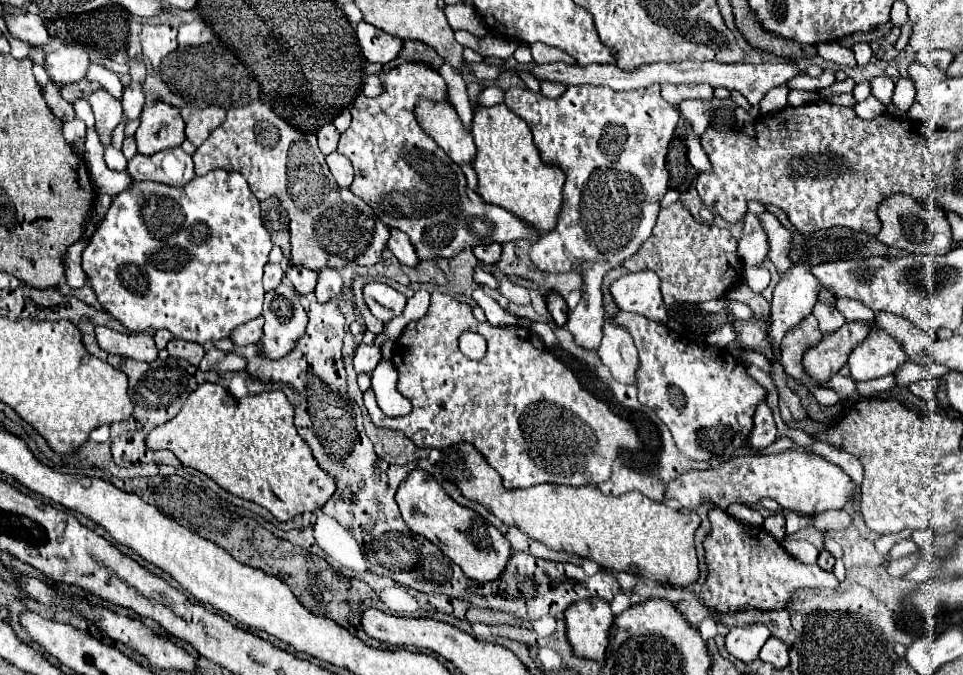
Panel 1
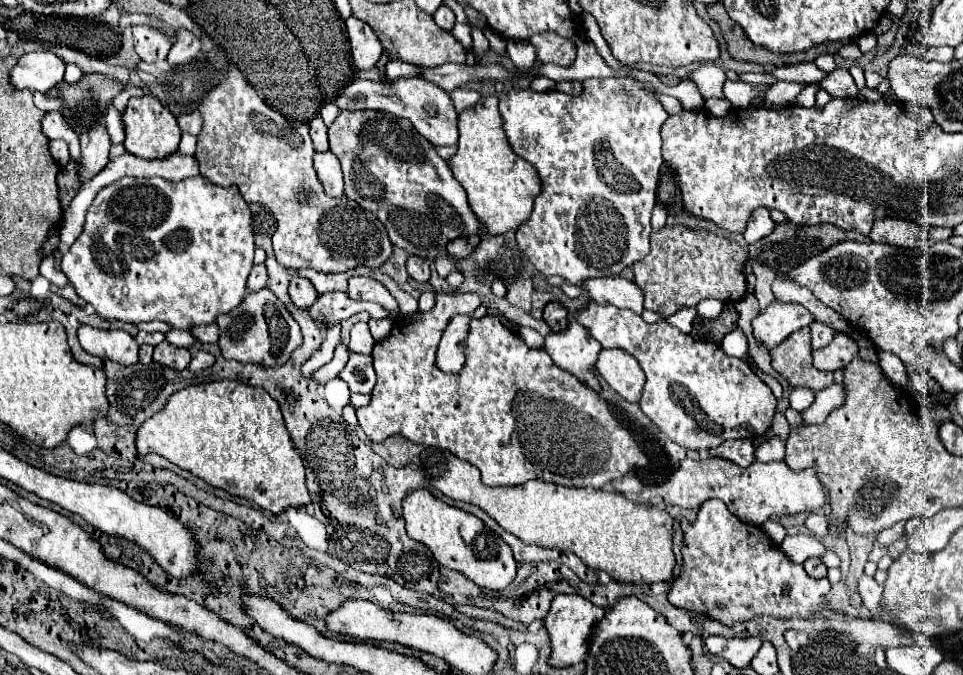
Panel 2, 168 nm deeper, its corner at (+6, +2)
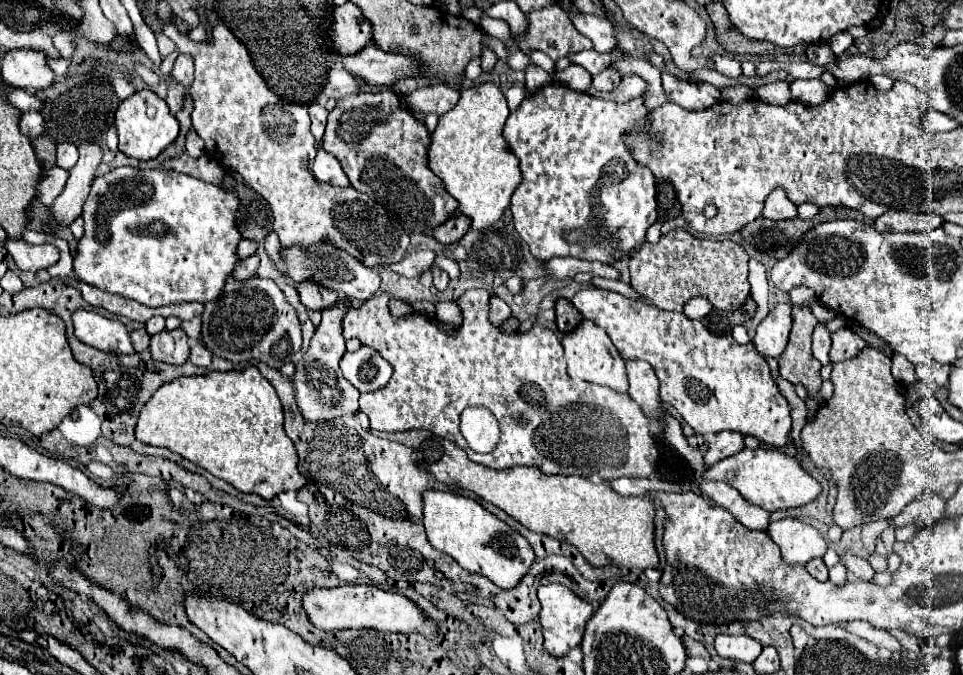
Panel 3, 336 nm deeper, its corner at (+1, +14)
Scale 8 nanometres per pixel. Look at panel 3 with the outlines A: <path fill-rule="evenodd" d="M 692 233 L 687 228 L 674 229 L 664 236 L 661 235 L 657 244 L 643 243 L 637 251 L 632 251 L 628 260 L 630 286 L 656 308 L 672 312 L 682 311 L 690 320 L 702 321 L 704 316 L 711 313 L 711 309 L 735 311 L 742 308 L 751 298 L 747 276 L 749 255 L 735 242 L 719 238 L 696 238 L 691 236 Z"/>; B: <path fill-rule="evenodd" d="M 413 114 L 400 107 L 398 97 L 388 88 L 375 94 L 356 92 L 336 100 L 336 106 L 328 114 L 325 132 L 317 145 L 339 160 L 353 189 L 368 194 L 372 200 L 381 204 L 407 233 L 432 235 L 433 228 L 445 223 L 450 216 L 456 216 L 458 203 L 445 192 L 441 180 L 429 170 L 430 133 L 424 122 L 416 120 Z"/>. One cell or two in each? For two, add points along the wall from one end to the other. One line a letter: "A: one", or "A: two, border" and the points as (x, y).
A: two, border (714, 308), (704, 297), (697, 296), (691, 298), (682, 307), (682, 310)
B: one

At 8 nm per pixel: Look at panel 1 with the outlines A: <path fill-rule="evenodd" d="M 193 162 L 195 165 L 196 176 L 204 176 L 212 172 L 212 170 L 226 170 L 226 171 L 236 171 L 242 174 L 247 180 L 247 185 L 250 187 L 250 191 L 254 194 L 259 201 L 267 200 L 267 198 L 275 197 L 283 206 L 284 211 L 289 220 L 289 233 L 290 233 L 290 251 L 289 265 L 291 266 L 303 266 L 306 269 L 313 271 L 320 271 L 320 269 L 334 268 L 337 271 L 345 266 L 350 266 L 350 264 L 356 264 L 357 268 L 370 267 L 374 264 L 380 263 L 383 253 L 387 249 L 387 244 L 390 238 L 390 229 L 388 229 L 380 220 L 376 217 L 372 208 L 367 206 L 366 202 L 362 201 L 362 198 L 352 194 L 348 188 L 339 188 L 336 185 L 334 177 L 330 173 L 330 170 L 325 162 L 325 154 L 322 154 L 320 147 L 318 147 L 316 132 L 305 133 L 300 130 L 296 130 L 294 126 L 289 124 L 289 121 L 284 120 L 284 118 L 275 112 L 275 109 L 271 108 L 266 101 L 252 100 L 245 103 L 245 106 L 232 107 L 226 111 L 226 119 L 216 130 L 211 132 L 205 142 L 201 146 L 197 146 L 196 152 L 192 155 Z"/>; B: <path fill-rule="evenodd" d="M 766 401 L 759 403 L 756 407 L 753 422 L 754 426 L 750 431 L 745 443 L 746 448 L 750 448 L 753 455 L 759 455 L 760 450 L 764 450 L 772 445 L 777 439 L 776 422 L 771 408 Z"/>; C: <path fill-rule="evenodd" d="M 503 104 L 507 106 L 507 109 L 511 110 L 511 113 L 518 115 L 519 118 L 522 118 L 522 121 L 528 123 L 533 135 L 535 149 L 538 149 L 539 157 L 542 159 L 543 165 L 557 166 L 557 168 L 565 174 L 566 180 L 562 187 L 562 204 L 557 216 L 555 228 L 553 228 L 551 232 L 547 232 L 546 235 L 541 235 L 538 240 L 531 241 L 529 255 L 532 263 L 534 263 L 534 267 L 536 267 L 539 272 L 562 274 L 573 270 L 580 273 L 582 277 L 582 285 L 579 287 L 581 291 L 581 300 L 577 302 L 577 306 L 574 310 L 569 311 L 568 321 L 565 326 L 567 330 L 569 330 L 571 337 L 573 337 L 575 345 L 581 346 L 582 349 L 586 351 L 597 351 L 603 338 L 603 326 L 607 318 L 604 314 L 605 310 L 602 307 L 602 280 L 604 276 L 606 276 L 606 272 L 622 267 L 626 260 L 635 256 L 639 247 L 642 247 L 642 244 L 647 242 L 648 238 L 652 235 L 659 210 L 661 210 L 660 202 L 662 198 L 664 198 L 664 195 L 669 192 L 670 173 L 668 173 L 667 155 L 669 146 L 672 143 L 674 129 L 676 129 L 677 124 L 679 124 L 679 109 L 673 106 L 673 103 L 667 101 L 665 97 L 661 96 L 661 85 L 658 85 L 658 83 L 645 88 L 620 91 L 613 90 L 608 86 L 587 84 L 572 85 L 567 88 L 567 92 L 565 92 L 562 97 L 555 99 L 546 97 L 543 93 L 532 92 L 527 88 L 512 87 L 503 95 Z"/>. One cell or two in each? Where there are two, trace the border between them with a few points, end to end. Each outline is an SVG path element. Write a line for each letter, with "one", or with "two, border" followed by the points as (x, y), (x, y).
A: one
B: one
C: one

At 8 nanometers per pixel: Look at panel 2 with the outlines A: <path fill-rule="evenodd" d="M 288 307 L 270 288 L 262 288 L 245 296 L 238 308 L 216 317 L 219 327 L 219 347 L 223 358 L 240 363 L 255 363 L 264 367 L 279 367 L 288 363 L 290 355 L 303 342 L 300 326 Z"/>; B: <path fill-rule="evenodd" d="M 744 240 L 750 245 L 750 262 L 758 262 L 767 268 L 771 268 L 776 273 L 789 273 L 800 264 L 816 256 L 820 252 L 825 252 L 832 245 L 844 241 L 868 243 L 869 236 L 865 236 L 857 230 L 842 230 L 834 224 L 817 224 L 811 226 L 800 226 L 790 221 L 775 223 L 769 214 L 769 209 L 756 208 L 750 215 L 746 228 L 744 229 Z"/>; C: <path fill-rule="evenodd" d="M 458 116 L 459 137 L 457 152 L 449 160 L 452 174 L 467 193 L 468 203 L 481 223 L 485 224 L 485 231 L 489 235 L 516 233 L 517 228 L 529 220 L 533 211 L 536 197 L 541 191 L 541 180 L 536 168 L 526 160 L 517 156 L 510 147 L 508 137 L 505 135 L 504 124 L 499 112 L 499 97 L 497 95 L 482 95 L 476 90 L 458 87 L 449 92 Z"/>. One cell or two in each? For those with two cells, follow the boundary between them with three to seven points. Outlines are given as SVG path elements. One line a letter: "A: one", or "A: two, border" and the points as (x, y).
A: one
B: two, border (775, 223), (768, 235), (750, 245)
C: two, border (483, 97), (471, 105), (459, 113)

